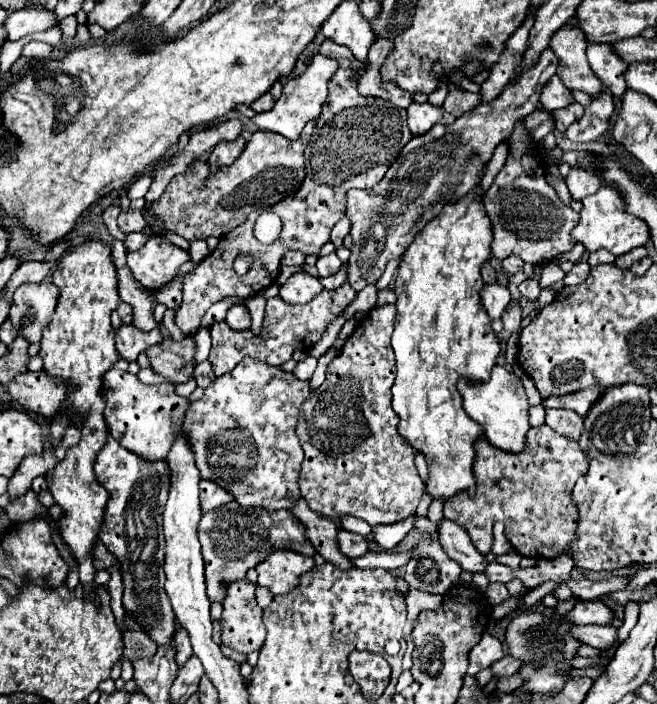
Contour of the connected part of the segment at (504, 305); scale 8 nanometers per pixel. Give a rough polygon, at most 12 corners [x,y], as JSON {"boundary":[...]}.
{"boundary":[[485,284],[481,300],[489,318],[499,320],[511,304],[501,284]]}

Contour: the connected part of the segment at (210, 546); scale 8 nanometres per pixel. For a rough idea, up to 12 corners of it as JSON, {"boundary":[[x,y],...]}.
{"boundary":[[291,510],[203,514],[207,596],[221,602],[273,550],[313,556]]}

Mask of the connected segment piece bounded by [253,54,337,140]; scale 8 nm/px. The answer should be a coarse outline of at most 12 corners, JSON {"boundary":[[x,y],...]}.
{"boundary":[[313,56],[285,82],[275,106],[257,114],[259,130],[297,140],[321,114],[337,60]]}

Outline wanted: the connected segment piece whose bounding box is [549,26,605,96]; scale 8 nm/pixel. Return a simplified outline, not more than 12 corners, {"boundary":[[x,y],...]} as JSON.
{"boundary":[[559,28],[549,46],[569,90],[605,90],[587,62],[579,28]]}

